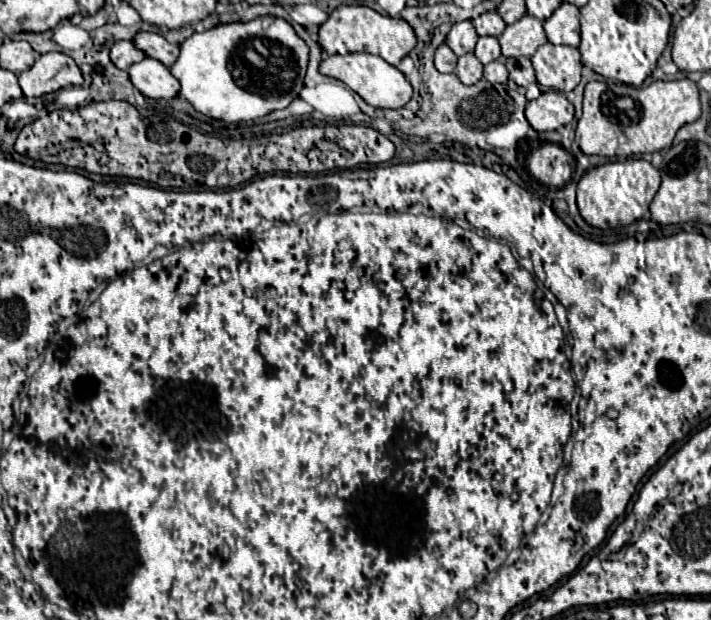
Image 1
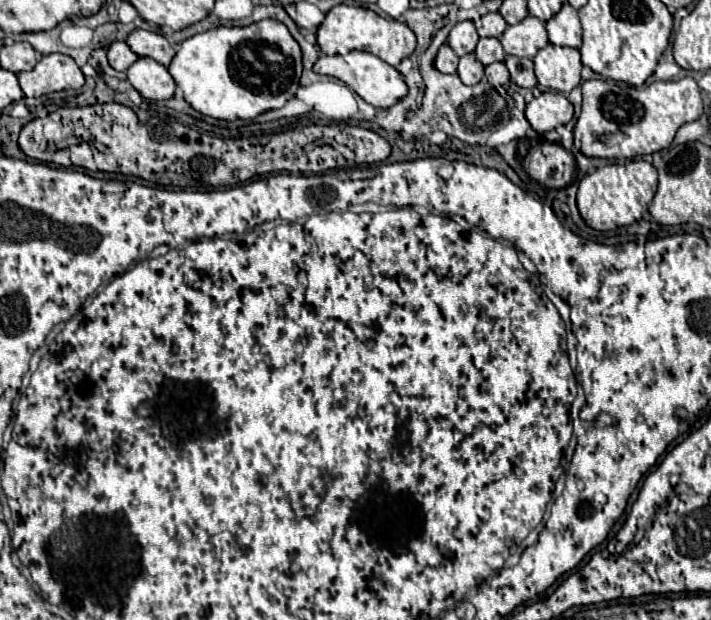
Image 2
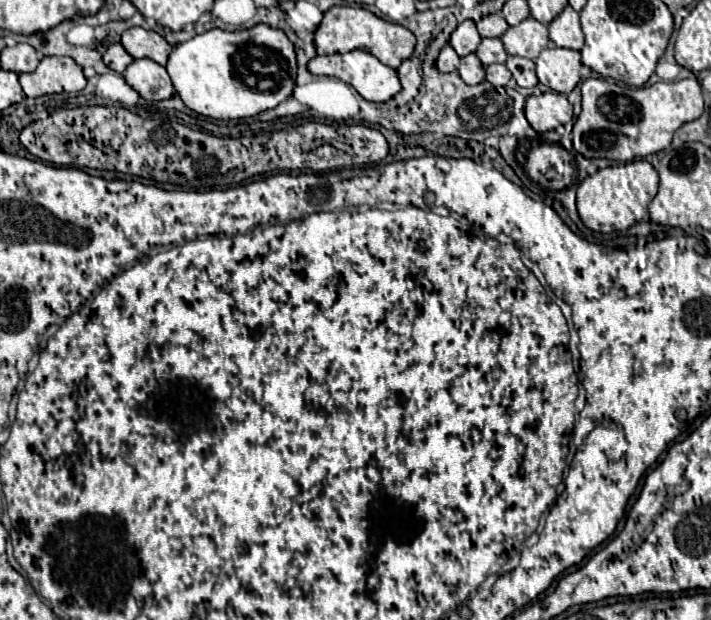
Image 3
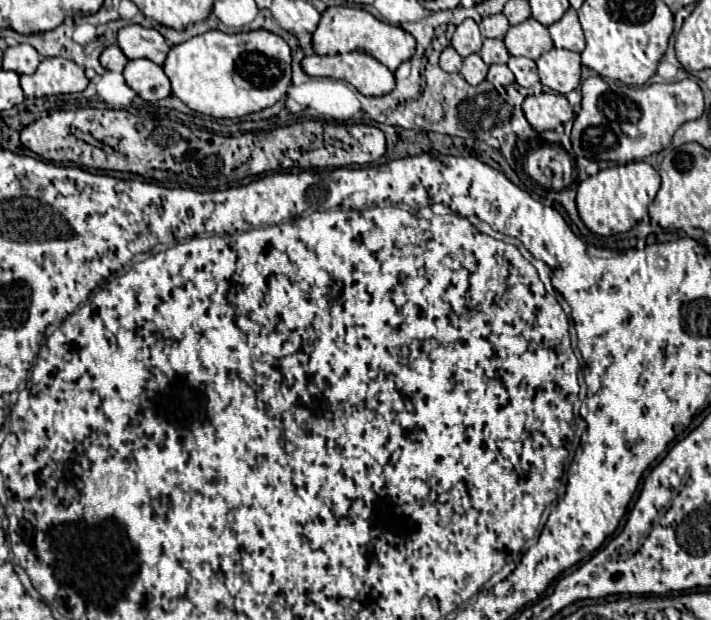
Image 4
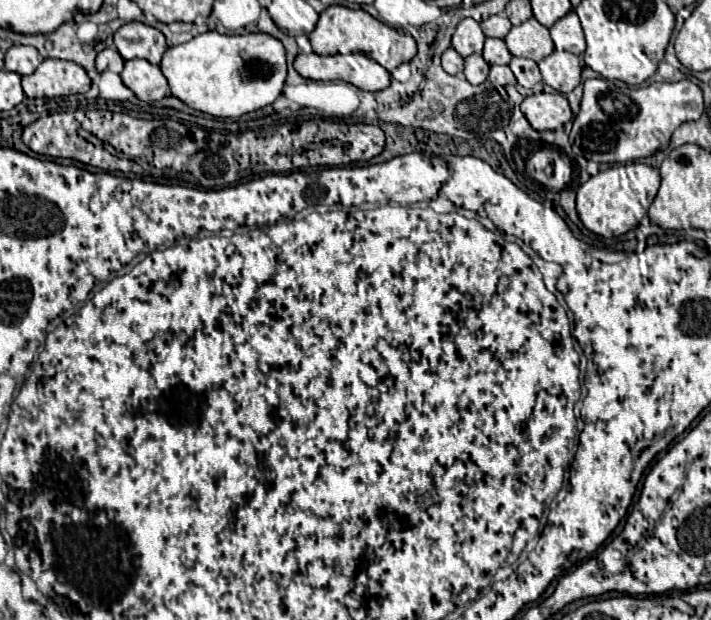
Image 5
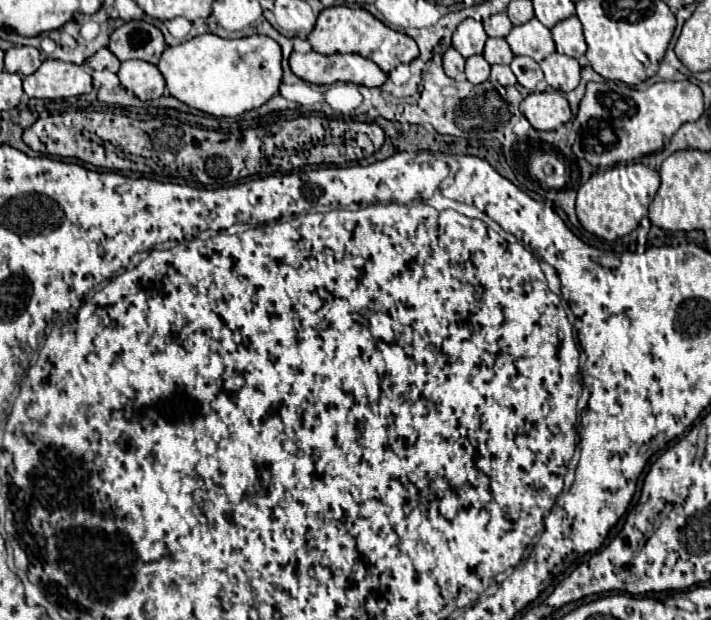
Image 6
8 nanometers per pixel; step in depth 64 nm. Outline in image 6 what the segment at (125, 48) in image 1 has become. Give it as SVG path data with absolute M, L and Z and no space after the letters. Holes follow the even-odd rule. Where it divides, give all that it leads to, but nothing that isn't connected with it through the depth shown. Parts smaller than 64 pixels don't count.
M102 48L94 56L86 58L84 60L84 66L88 66L90 70L110 70L110 72L118 72L120 60L116 60L116 56L108 48Z

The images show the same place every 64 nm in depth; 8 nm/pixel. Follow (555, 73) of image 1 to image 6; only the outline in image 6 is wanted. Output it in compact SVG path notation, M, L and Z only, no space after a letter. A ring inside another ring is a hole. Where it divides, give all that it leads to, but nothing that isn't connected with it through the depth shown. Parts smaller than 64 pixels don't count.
M550 54L540 62L542 72L546 76L546 82L560 92L570 92L580 82L580 64L576 58L564 56L564 54Z

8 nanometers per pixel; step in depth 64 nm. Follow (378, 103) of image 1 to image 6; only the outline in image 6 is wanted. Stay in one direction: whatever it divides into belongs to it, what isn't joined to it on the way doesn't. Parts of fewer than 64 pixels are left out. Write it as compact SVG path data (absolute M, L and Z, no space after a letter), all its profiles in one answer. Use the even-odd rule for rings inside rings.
M314 50L302 54L292 52L290 70L316 86L328 86L334 82L354 82L370 88L384 84L386 74L368 58L360 54L332 54L324 56Z

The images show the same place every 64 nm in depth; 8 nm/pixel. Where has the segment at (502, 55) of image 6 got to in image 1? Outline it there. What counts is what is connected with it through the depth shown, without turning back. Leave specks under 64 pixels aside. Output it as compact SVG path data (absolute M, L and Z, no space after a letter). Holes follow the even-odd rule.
M482 36L476 44L476 50L474 50L476 58L486 66L498 58L502 58L502 50L500 50L500 44L496 38L492 36Z

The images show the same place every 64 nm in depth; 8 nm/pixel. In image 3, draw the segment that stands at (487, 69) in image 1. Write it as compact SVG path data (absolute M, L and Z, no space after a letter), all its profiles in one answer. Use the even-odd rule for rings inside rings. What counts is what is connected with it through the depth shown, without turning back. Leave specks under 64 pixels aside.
M492 64L486 68L486 80L492 82L494 86L502 86L508 78L510 78L510 74L506 72L504 64Z

